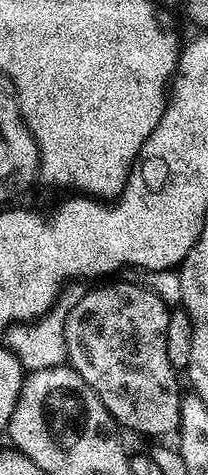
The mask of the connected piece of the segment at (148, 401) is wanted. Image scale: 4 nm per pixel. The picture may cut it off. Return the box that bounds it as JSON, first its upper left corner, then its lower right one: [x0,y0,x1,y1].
[65,282,183,438]

